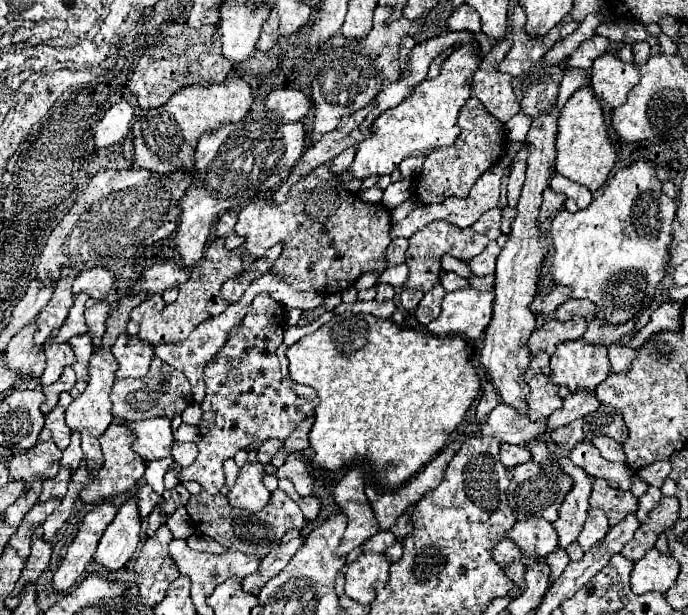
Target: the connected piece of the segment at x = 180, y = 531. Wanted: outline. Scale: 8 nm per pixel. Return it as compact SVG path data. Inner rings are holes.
M177 508L177 512L169 518L167 526L169 526L169 530L175 538L183 538L183 540L187 540L195 532L193 524L191 524L191 518L189 518L185 508Z

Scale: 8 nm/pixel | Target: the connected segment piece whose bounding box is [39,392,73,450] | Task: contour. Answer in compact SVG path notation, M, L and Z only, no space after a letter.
M63 392L63 396L59 396L57 406L47 414L45 428L39 434L41 440L53 440L61 450L65 450L69 446L71 428L65 424L65 410L71 402L73 402L73 396L69 392Z

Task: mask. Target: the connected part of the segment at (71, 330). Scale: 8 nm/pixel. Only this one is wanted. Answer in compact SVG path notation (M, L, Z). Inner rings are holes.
M79 294L73 308L69 310L69 316L67 320L63 322L63 326L59 328L59 334L53 338L55 342L69 342L69 338L73 336L79 336L79 334L85 334L87 332L87 324L85 324L85 302L89 300L87 294Z

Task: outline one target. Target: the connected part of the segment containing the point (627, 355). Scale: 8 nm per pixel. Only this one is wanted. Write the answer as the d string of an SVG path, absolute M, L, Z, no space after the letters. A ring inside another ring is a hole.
M613 344L609 348L609 360L611 360L611 370L613 372L625 372L631 364L631 360L635 358L637 350L623 346L623 344Z

